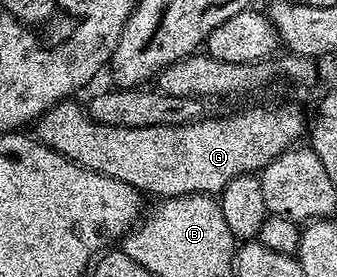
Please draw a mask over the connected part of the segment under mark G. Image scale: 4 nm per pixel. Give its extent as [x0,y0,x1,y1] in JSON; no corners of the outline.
[39,100,306,199]

